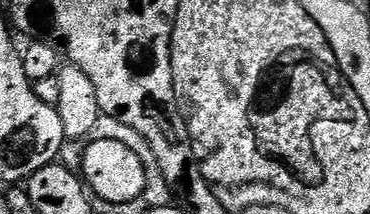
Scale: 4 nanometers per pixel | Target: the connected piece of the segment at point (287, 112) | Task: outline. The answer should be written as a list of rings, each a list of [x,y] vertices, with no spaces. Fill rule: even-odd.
[[[313,63],[310,64],[296,65],[290,72],[290,81],[286,84],[282,101],[271,112],[262,112],[259,116],[257,113],[252,121],[259,144],[273,159],[286,166],[295,164],[302,168],[307,164],[308,167],[317,169],[319,163],[316,158],[316,145],[312,142],[313,127],[320,122],[344,118],[351,105],[346,102],[334,104],[334,92],[322,73],[325,71]]]

